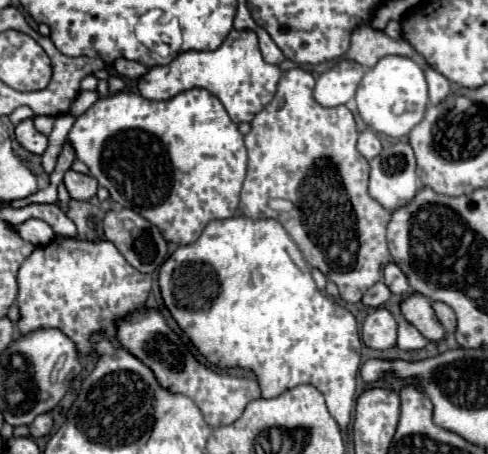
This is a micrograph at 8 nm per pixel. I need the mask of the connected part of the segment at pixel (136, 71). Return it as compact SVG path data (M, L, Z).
M117 59L117 61L113 63L113 69L115 69L119 75L123 75L123 77L127 77L127 79L133 79L133 81L137 81L141 75L145 75L145 73L149 71L145 65L137 63L137 61L127 61L127 59Z

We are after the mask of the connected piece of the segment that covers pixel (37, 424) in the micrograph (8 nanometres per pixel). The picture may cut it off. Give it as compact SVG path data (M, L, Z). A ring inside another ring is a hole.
M45 413L45 415L37 415L37 419L29 425L29 431L31 431L31 437L43 437L51 431L53 427L53 417L51 413Z

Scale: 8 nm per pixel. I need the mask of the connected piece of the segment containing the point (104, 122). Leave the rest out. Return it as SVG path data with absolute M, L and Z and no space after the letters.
M189 89L169 101L149 101L131 91L119 91L107 95L107 99L99 97L97 103L75 119L67 143L115 203L149 219L175 245L195 243L209 221L233 217L239 205L247 171L247 149L243 135L229 119L221 101L207 89Z

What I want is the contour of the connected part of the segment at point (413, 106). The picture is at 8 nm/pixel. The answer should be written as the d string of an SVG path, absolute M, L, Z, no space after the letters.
M387 55L365 73L357 87L357 109L361 119L375 131L389 137L405 137L423 119L427 107L427 81L423 69L409 57Z

